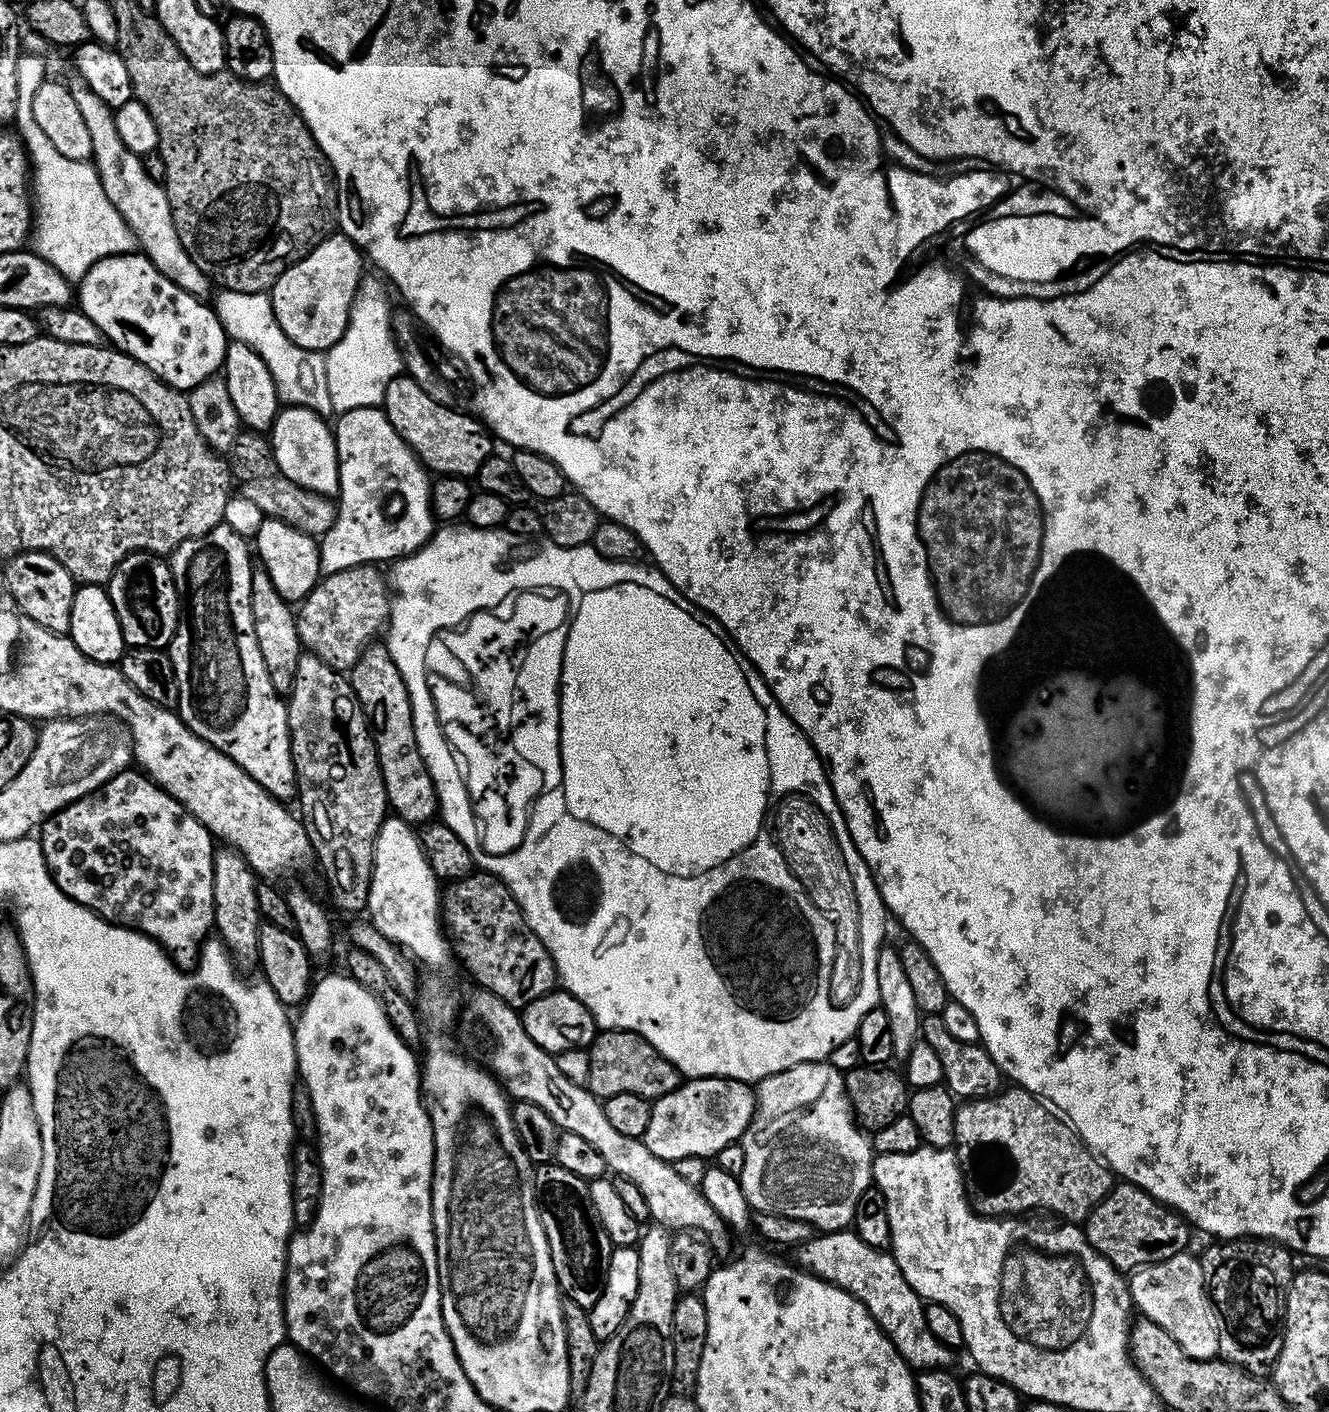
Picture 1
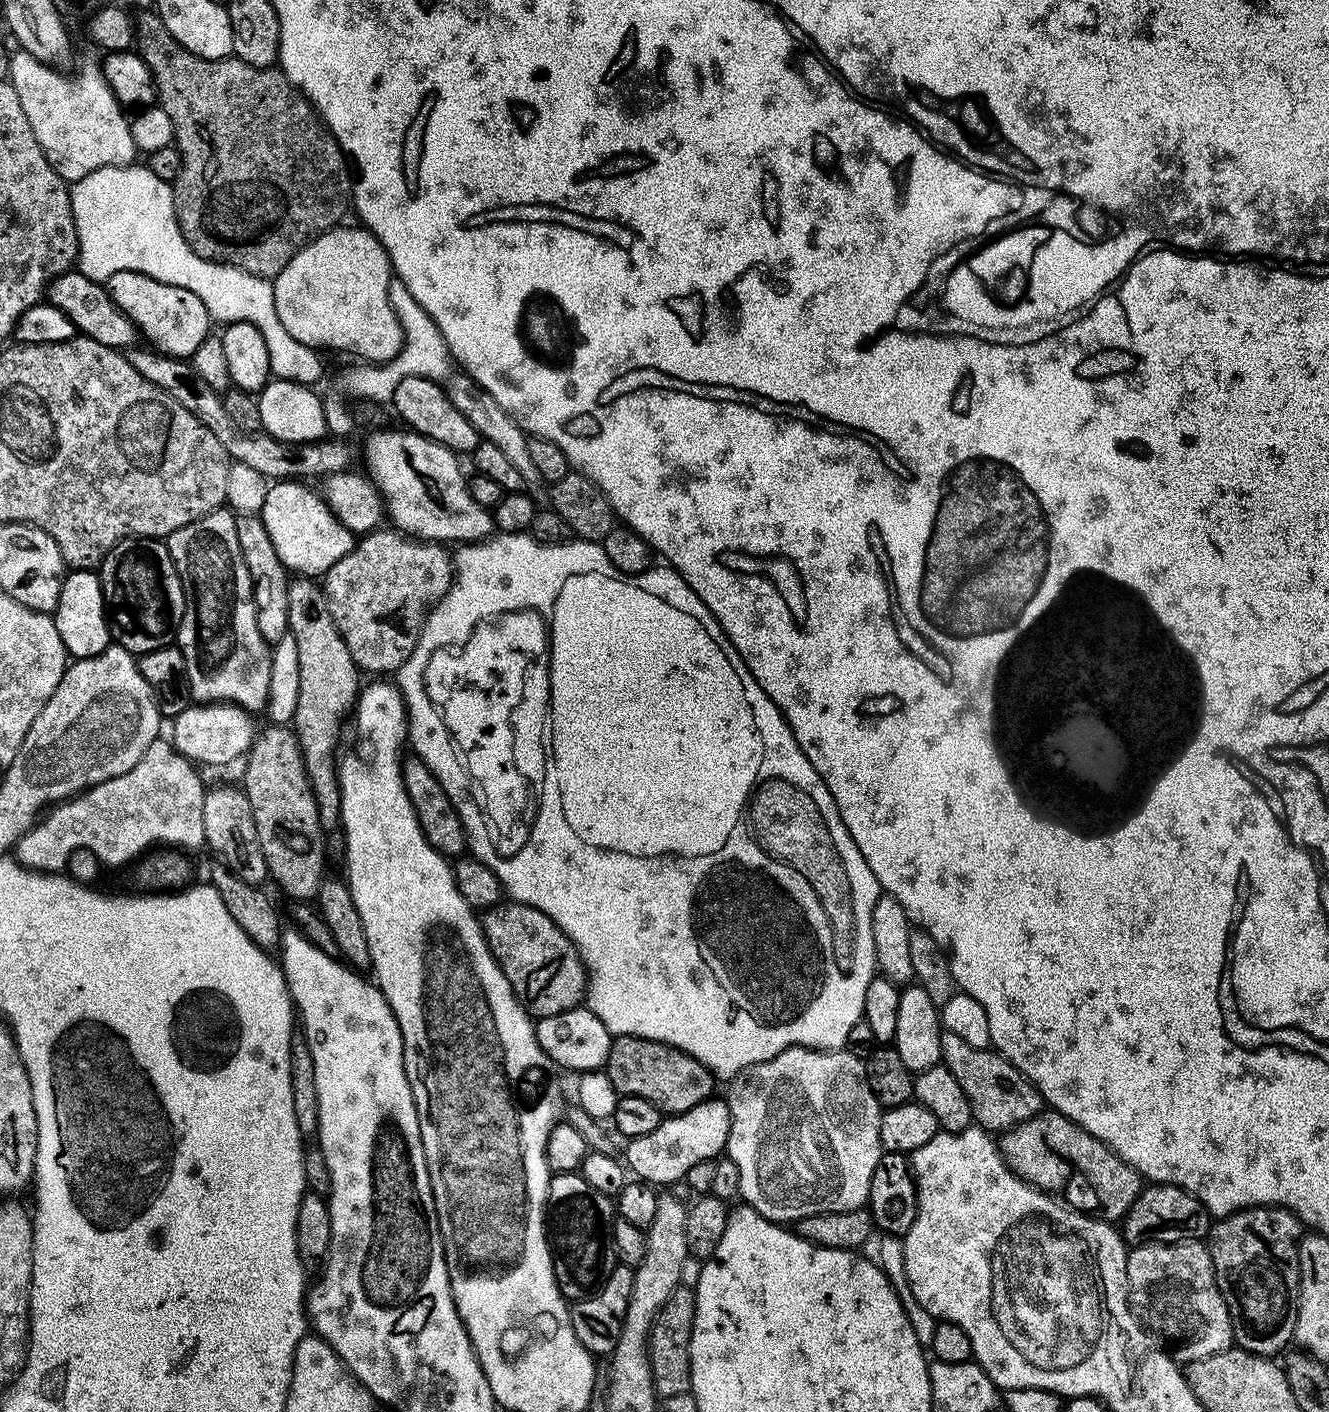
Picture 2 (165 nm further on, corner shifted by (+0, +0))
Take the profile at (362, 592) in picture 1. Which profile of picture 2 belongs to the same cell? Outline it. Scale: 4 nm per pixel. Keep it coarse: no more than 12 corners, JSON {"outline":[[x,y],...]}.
{"outline":[[361,535],[322,577],[361,673],[417,655],[447,547]]}

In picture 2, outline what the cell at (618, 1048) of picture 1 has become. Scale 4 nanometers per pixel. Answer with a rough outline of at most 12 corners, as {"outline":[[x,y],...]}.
{"outline":[[613,1039],[621,1096],[676,1116],[713,1099],[717,1077],[681,1048]]}

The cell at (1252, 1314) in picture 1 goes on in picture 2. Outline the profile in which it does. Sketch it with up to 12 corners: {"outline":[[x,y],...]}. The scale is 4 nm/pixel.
{"outline":[[1279,1206],[1208,1229],[1235,1347],[1293,1343],[1302,1225]]}

